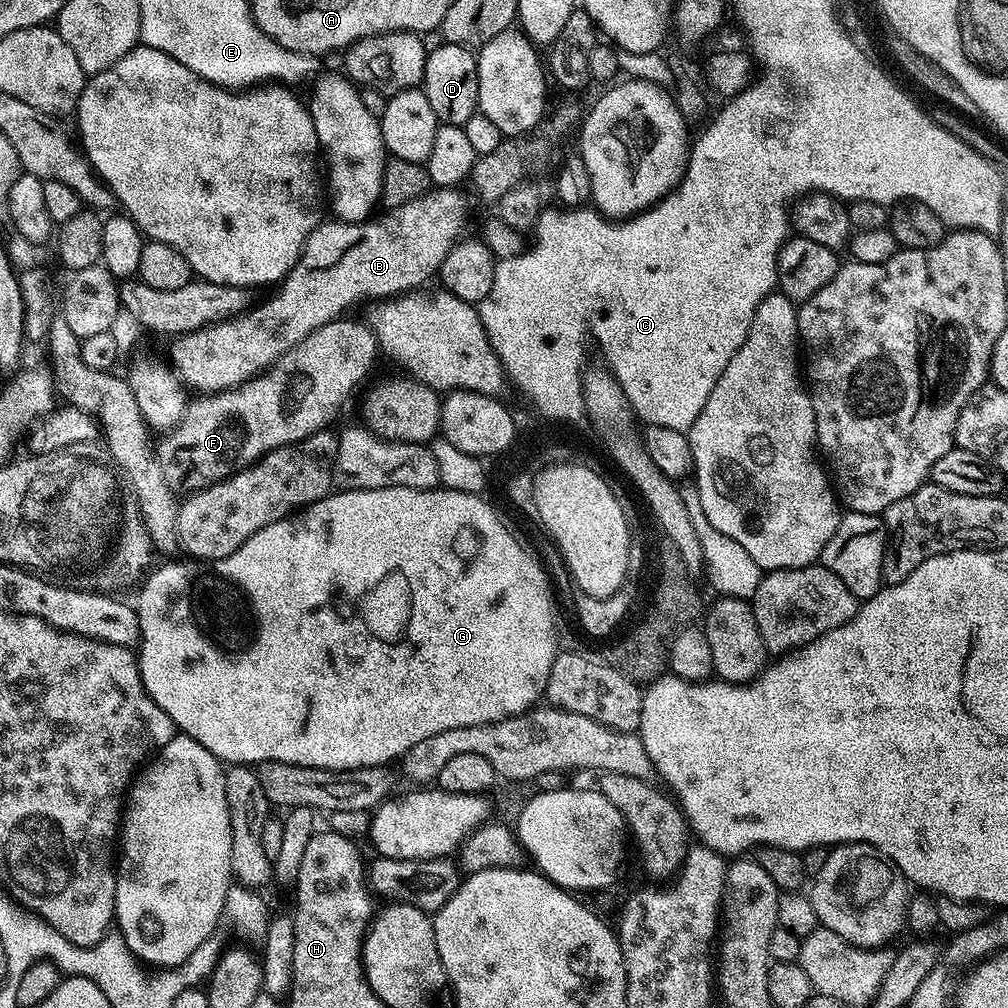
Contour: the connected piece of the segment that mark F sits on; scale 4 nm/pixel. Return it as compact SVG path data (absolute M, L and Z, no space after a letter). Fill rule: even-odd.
M341 318L326 322L326 326L318 326L298 346L286 350L259 376L247 380L227 392L204 394L187 405L184 419L171 432L159 441L158 457L160 463L177 485L185 484L188 490L199 490L218 480L224 480L233 472L247 468L249 464L260 459L274 448L284 444L296 444L313 436L315 432L323 432L328 423L340 412L340 407L348 400L348 395L364 380L364 375L372 368L378 357L376 333L367 323L360 320Z

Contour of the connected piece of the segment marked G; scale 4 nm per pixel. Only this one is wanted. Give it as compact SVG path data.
M443 486L336 490L322 500L315 500L307 508L258 530L258 534L246 538L238 550L217 559L220 561L215 568L223 579L243 593L250 605L251 615L252 612L256 615L256 641L237 656L227 656L196 623L191 570L184 564L153 567L139 585L140 597L134 600L140 623L138 663L144 689L158 706L162 706L162 710L166 710L166 714L170 714L183 735L206 746L210 754L228 766L259 766L268 760L335 772L388 766L393 763L391 760L399 761L404 757L410 746L431 738L433 734L442 734L442 730L489 724L529 711L539 701L536 699L545 695L548 687L546 669L554 666L558 651L552 588L539 562L516 541L515 534L500 521L499 514L484 498L474 492L459 492Z

